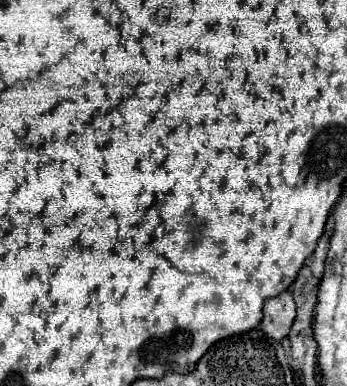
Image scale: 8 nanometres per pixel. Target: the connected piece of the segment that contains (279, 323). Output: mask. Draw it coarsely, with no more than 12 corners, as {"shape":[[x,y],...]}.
{"shape":[[292,294],[268,298],[262,332],[280,342],[296,318]]}

